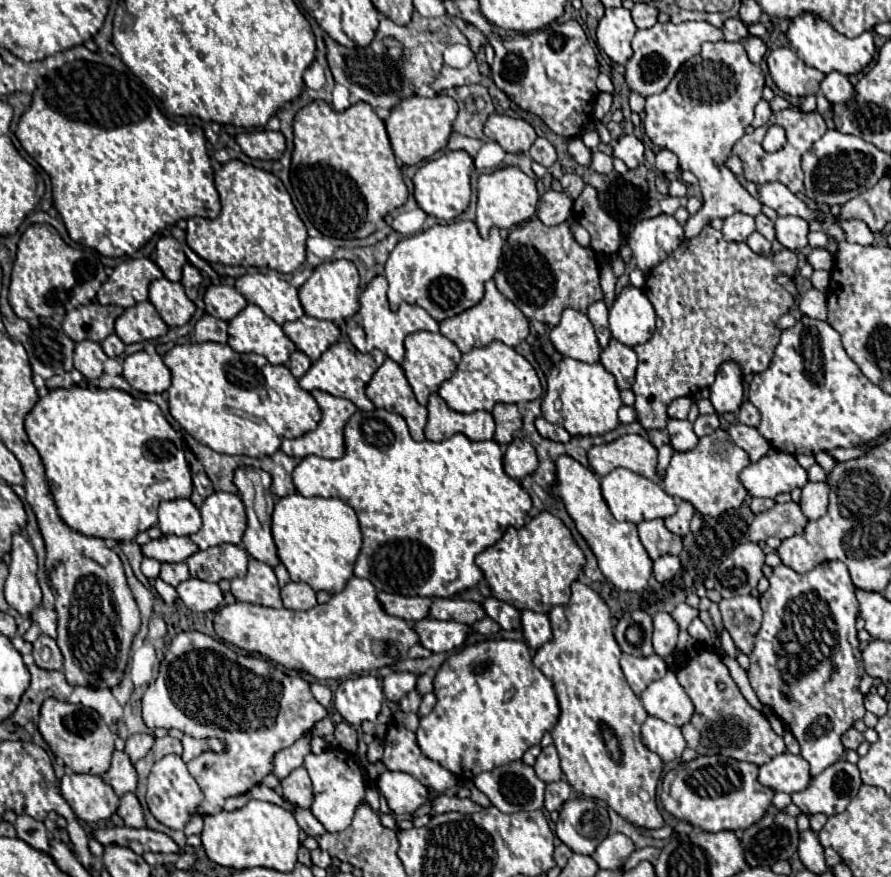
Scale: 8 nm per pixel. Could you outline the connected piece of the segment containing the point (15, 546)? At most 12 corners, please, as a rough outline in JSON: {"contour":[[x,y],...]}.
{"contour":[[14,535],[6,601],[22,617],[42,605],[36,553]]}

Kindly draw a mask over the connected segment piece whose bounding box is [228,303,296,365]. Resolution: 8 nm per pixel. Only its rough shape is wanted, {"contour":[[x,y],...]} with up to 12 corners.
{"contour":[[252,303],[228,321],[238,353],[286,363],[296,349]]}

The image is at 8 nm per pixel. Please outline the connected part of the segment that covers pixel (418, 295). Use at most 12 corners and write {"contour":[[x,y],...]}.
{"contour":[[474,221],[398,241],[384,265],[390,307],[436,321],[474,307],[504,239]]}

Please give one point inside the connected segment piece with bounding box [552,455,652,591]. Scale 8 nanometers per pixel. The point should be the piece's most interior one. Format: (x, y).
(621, 558)

